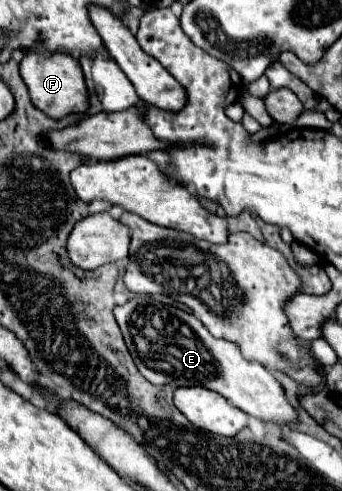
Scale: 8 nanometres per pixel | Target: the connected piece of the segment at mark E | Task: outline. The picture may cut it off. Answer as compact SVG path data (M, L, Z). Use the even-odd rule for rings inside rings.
M133 297L123 305L113 309L115 319L121 327L127 349L139 369L139 373L155 383L155 385L175 385L175 387L193 387L201 385L211 391L227 397L235 407L245 413L273 421L277 425L293 425L297 419L293 407L285 399L281 383L271 375L269 369L261 367L261 363L245 361L241 349L227 339L215 339L207 327L193 315L151 297Z

